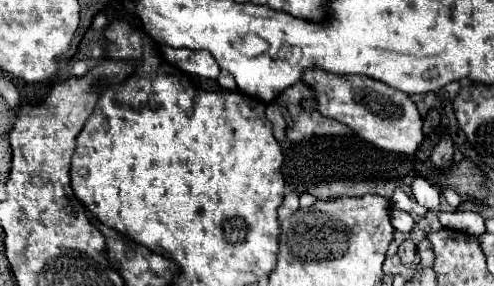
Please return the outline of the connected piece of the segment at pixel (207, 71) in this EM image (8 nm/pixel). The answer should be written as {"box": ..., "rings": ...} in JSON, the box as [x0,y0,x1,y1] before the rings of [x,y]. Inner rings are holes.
{"box":[163,47,219,79],"rings":[[[163,47],[163,55],[169,63],[177,65],[179,69],[193,73],[197,77],[205,79],[217,79],[219,77],[219,65],[207,51],[191,51],[191,49],[173,49],[173,47]]]}

